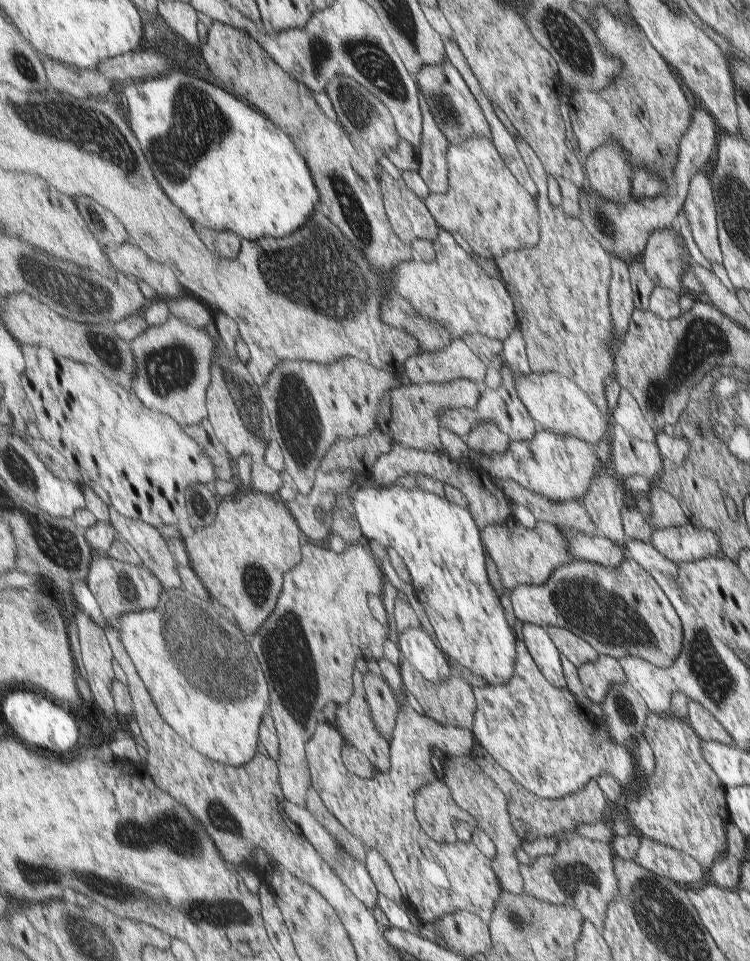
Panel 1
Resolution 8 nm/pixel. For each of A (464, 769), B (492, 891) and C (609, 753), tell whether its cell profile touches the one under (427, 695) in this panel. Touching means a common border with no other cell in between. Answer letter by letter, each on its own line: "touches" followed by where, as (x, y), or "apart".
A: apart
B: touches (444, 725)
C: touches (476, 709)

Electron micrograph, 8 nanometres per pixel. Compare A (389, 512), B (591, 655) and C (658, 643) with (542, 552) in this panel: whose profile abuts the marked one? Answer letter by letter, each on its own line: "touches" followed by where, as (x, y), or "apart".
A: touches (485, 550)
B: apart
C: touches (546, 581)

